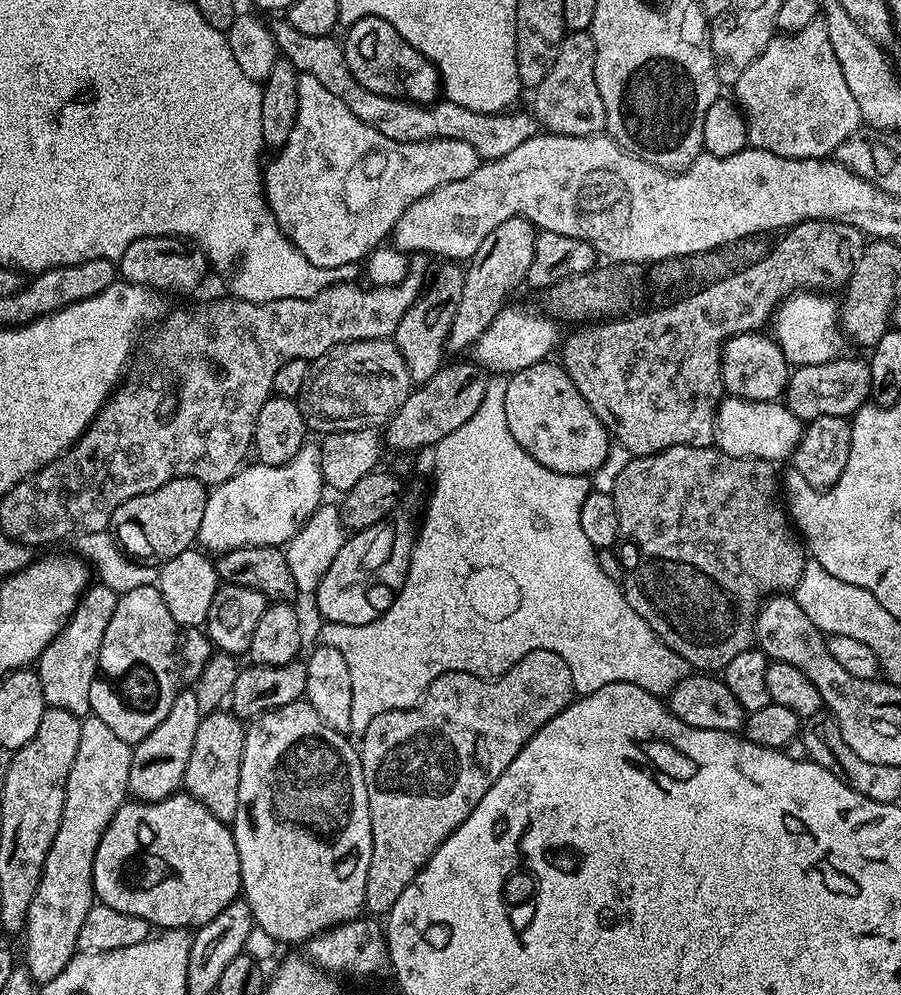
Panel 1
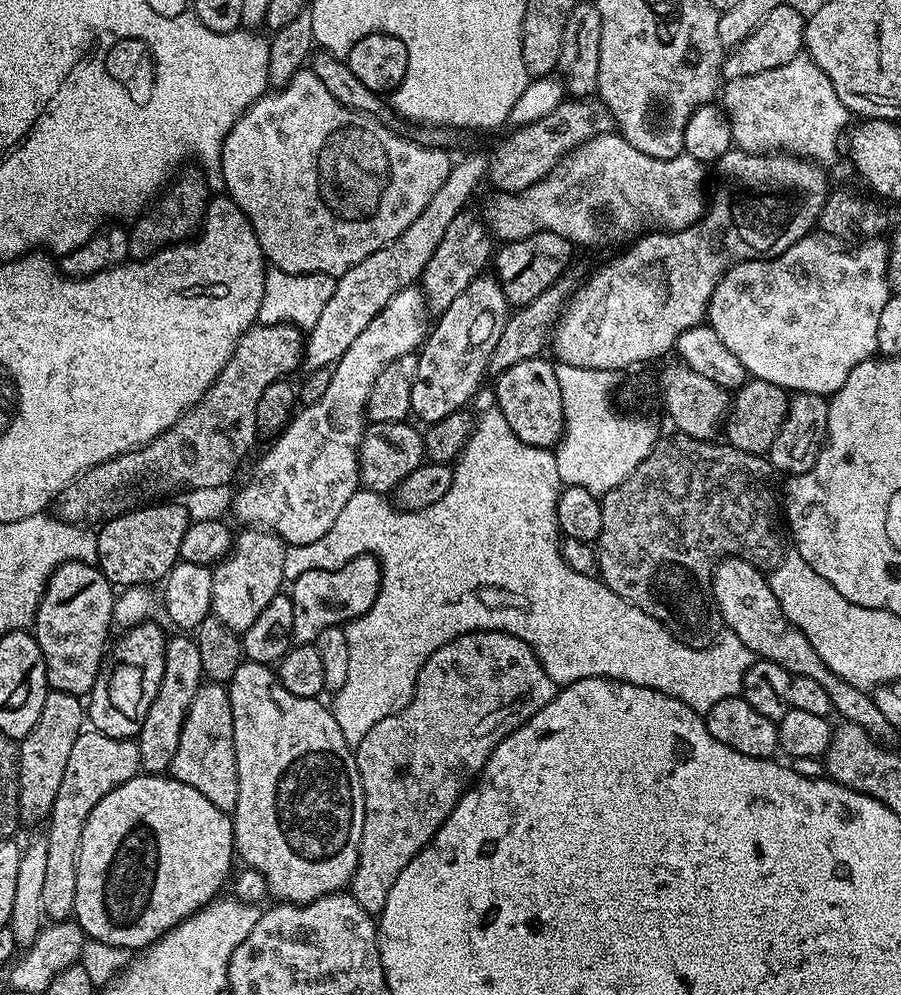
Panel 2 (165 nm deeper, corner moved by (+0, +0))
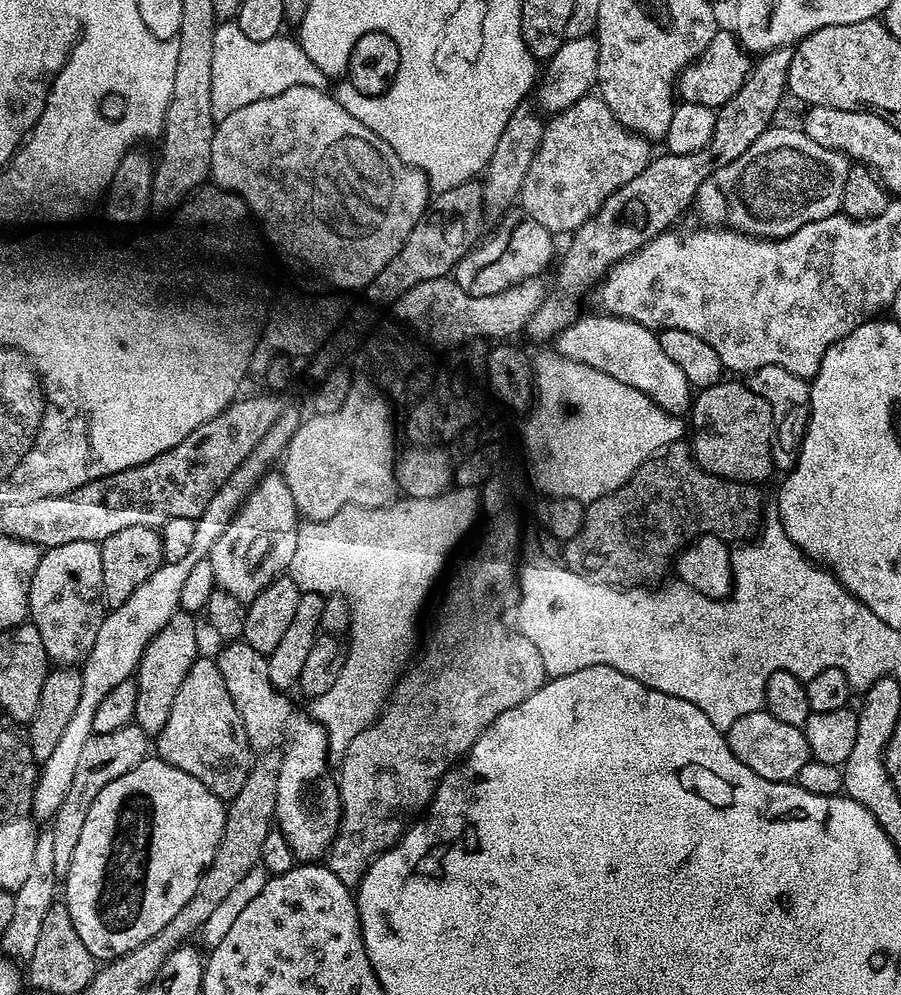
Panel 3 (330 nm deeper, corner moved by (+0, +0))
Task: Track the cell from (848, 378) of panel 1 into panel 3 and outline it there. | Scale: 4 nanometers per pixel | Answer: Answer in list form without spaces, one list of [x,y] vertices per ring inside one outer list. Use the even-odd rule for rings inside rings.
[[[725,378],[719,384],[709,388],[699,389],[695,393],[690,405],[690,447],[699,464],[703,464],[709,472],[726,474],[730,480],[743,480],[745,482],[759,481],[760,471],[763,468],[771,469],[772,442],[774,439],[774,425],[772,423],[772,408],[764,401],[763,396],[754,394],[747,383],[740,384],[736,378]]]

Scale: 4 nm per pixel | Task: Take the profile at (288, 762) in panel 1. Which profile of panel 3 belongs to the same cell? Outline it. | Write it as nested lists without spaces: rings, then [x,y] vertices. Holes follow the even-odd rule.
[[[243,639],[225,643],[223,647],[220,656],[215,657],[216,665],[222,670],[222,682],[226,682],[230,698],[234,698],[249,745],[257,753],[268,752],[284,740],[280,768],[275,769],[275,827],[286,838],[288,849],[297,861],[323,861],[340,831],[340,789],[337,777],[328,773],[328,735],[307,711],[296,712],[295,706],[287,700],[289,697],[277,692],[268,681],[265,653],[254,650],[254,646],[245,644]]]

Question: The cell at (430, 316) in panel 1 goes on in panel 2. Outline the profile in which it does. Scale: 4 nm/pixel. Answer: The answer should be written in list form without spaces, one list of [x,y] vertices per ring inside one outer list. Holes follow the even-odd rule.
[[[459,214],[450,222],[450,226],[446,226],[445,237],[438,243],[438,248],[431,255],[430,262],[426,263],[422,277],[422,291],[429,313],[445,312],[450,302],[454,302],[454,298],[458,298],[458,294],[462,294],[462,290],[466,290],[466,286],[470,286],[470,282],[481,275],[487,269],[484,267],[487,264],[489,267],[493,259],[494,240],[489,229],[481,221],[480,225],[474,217],[466,215]]]

